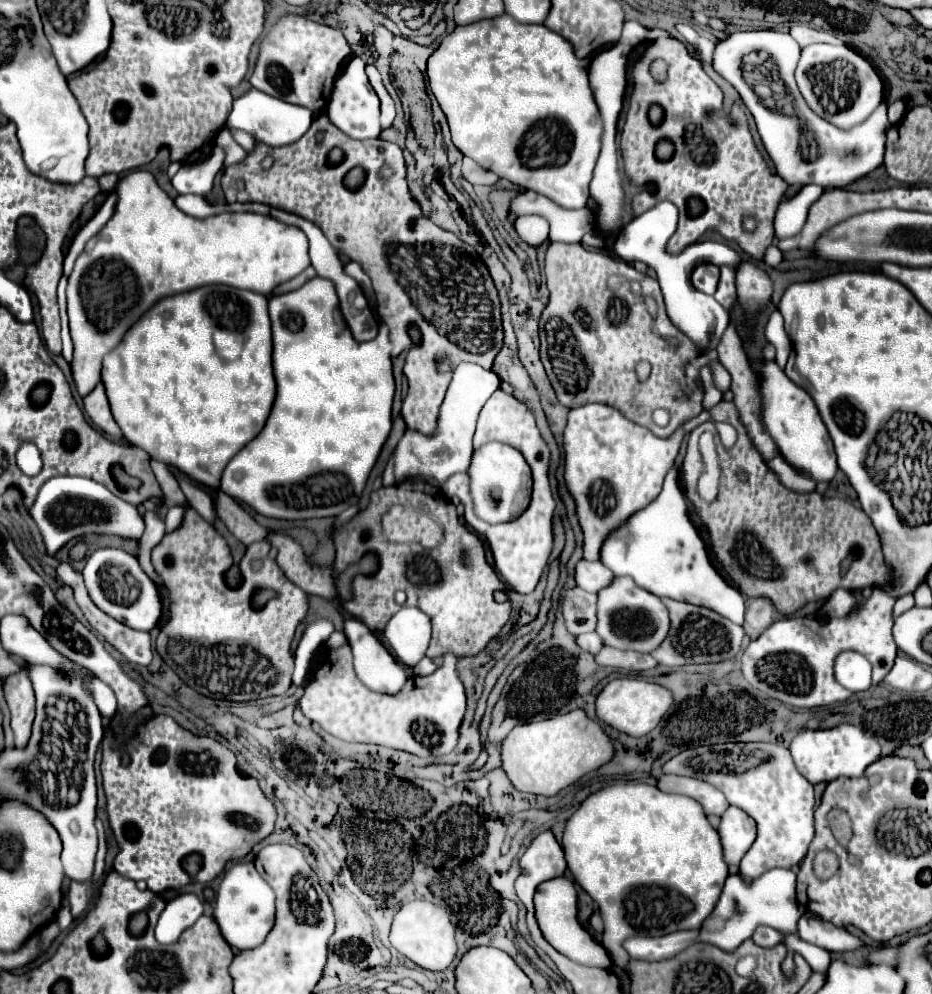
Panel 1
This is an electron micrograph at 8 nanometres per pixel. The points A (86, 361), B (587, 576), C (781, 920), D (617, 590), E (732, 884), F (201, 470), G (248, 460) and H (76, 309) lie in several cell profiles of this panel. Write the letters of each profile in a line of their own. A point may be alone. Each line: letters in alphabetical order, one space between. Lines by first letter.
A H
B
C E
D
F
G

